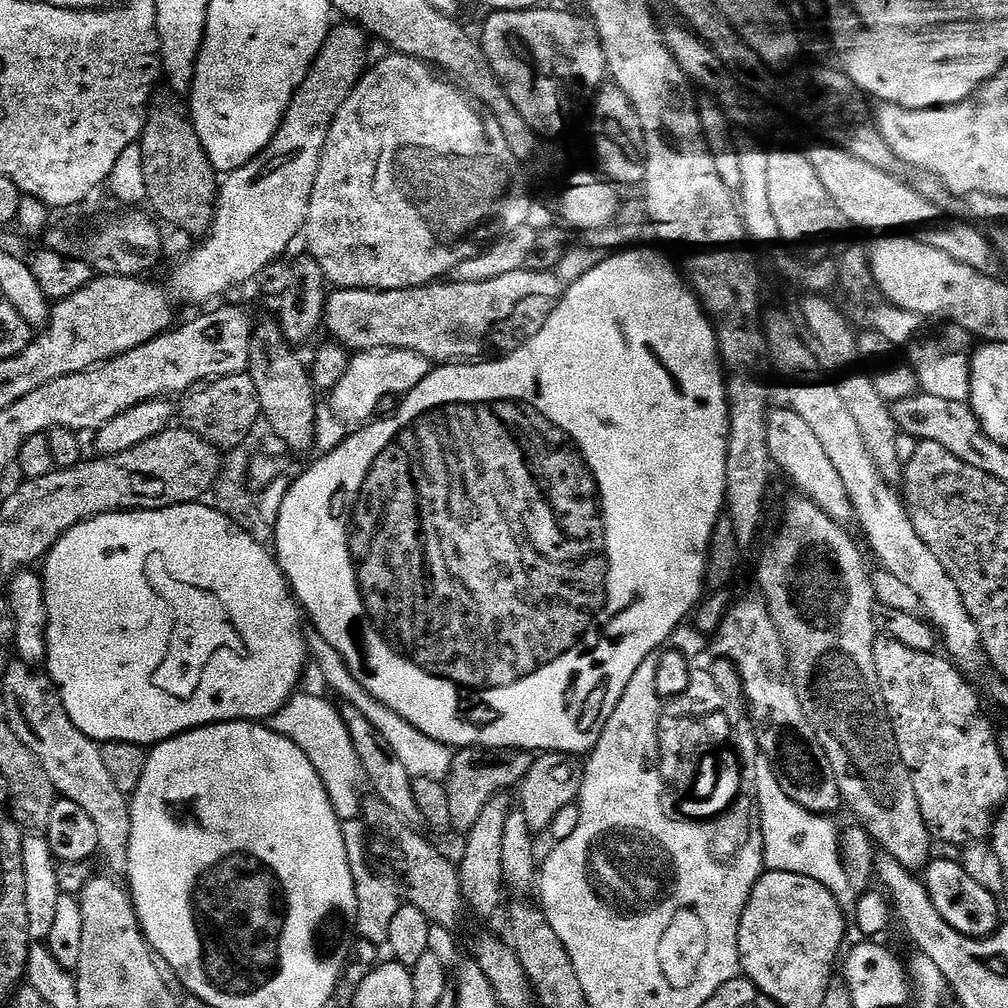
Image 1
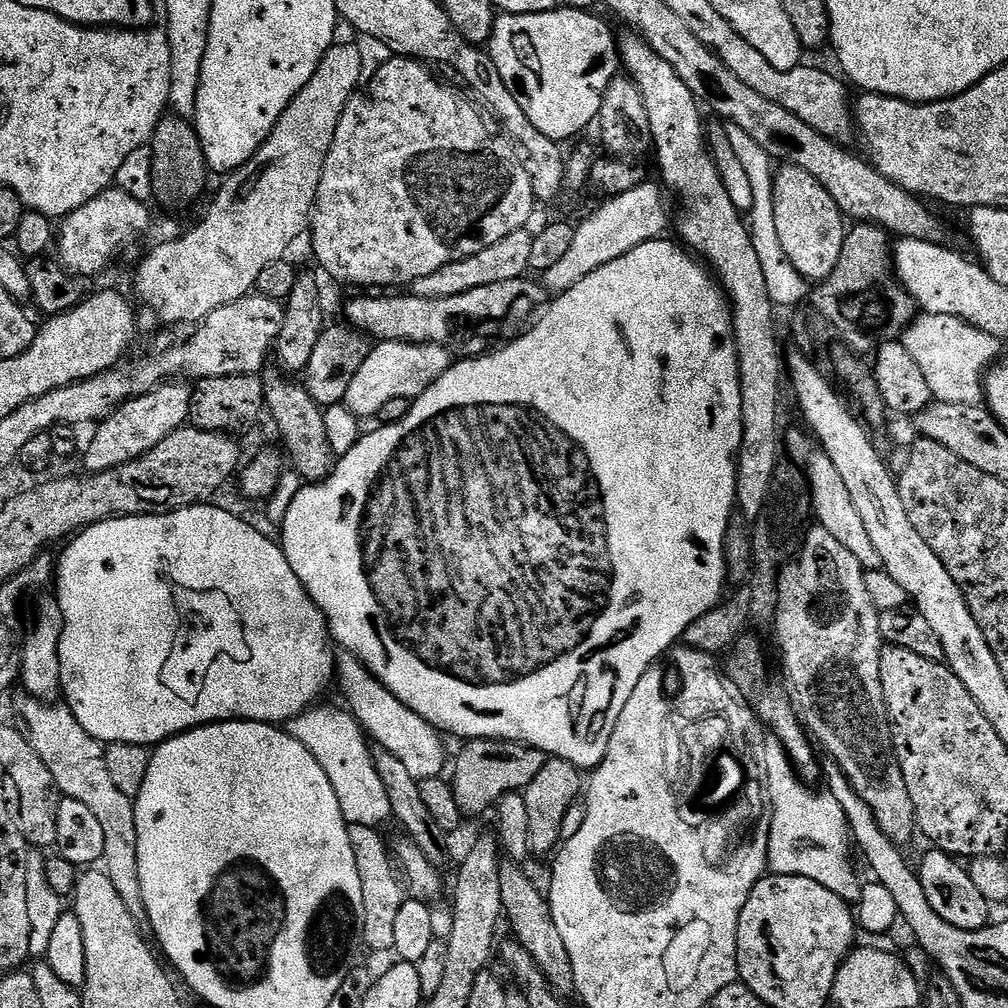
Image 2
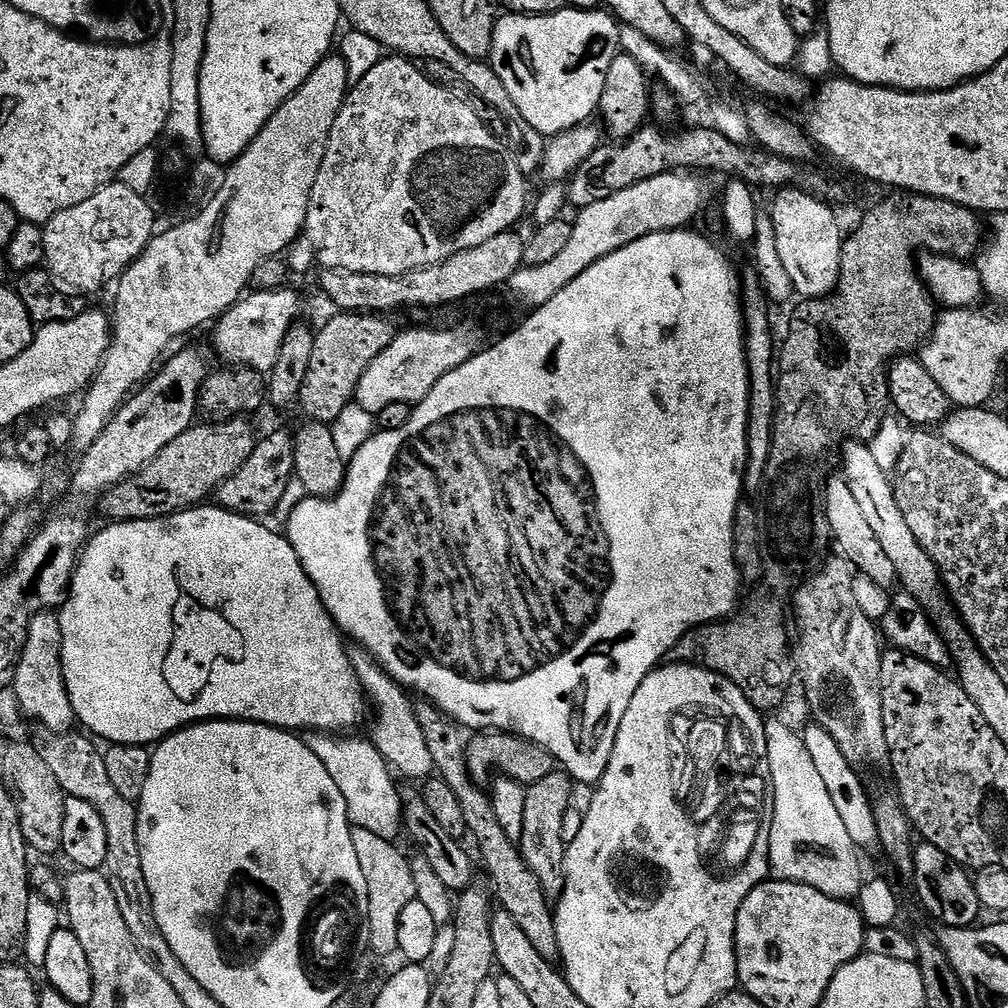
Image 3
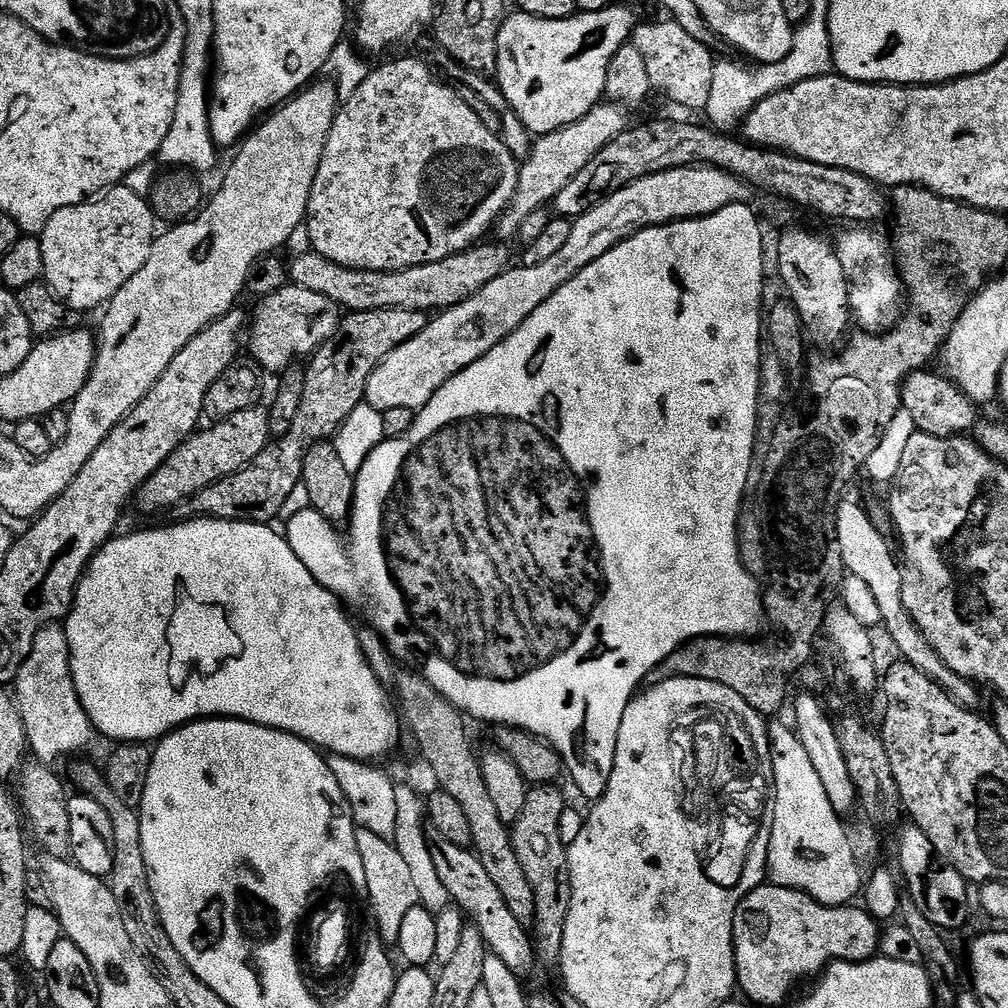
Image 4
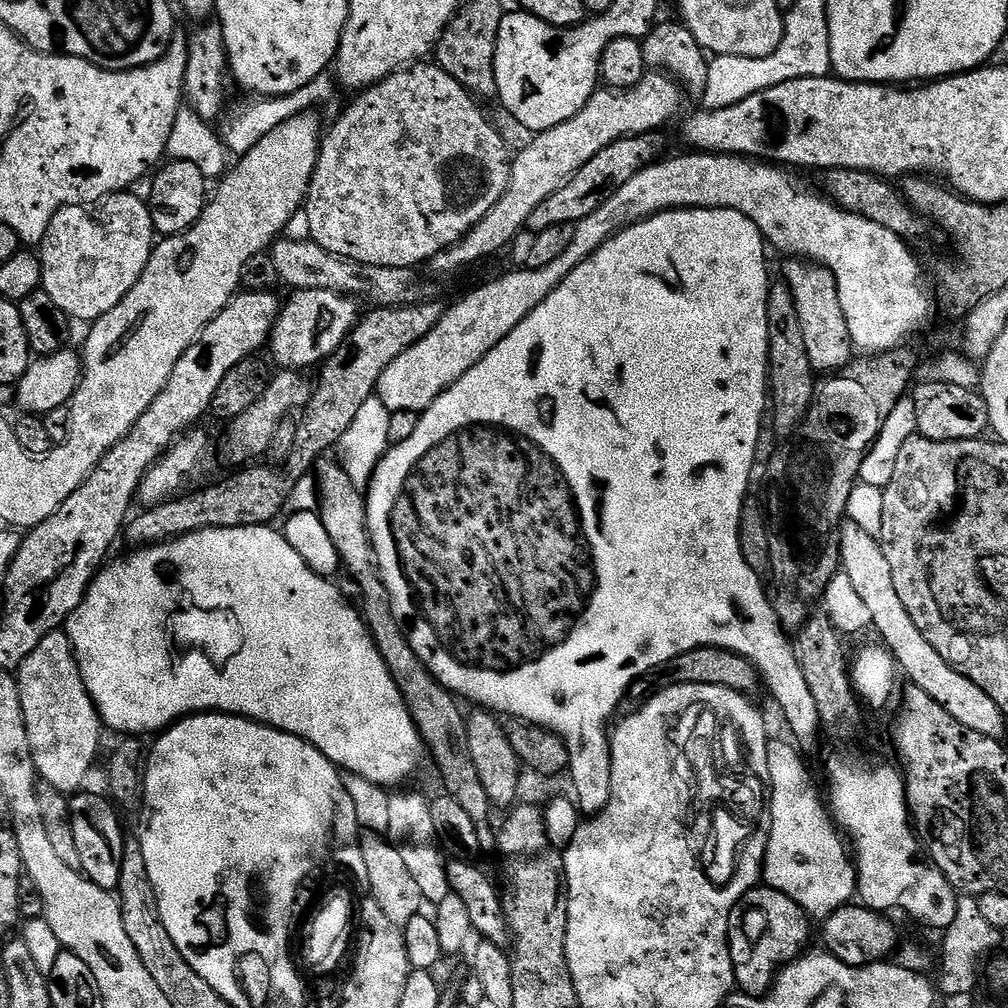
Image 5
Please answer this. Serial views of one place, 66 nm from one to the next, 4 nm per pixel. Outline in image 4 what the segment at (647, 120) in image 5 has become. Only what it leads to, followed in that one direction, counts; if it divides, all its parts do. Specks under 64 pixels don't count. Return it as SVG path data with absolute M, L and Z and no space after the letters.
M611 102L598 103L581 120L570 122L565 128L547 132L529 147L527 156L519 165L516 193L498 221L501 241L508 242L516 238L519 226L534 210L555 201L558 190L562 190L562 186L566 186L566 182L570 182L570 178L574 178L578 170L583 170L586 162L594 158L594 154L598 154L598 150L602 150L629 127L630 120L624 117L624 112L625 109L621 105Z

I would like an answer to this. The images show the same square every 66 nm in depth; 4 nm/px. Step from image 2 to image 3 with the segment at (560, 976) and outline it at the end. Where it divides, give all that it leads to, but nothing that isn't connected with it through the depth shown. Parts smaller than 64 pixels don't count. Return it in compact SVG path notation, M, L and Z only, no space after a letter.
M417 701L414 708L415 717L418 718L418 724L426 739L426 746L429 747L433 769L457 795L458 804L462 806L465 829L476 840L480 858L494 886L493 895L496 894L501 911L510 914L510 918L514 918L514 922L518 924L518 930L522 930L526 938L530 938L530 943L534 946L534 950L538 950L538 954L545 958L559 957L560 947L556 937L553 909L550 907L547 896L541 890L537 876L530 871L521 858L519 847L515 841L503 833L502 826L495 817L491 797L471 778L465 760L467 743L466 736L463 736L465 733L455 721L449 719L444 712L428 701Z

